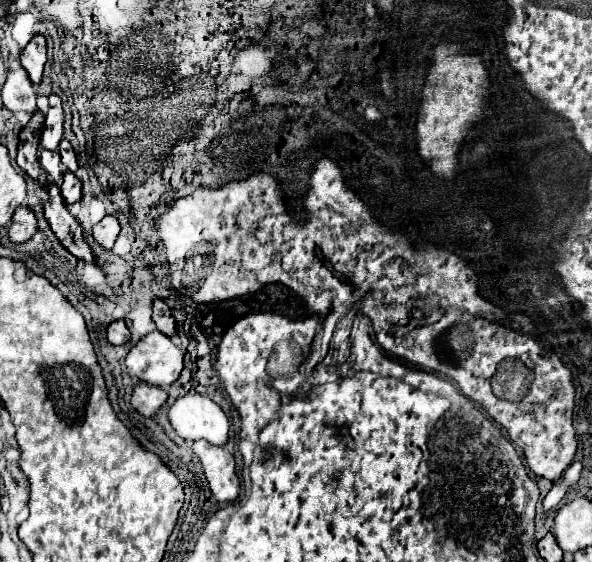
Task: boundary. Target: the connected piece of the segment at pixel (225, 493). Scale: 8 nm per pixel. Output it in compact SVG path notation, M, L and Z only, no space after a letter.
M205 440L193 442L193 452L203 464L205 478L217 502L233 502L241 494L241 482L235 474L235 458L219 446Z

